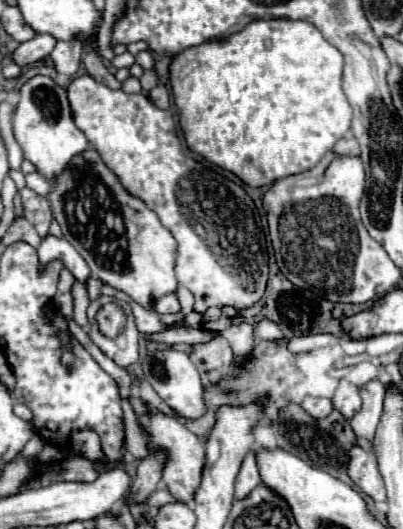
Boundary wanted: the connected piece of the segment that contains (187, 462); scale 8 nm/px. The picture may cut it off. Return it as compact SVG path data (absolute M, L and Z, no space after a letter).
M130 399L136 415L138 415L138 423L144 427L144 431L148 433L150 441L156 445L156 447L162 447L170 453L170 461L164 469L164 483L168 487L168 491L176 497L176 501L180 503L190 503L196 495L196 487L200 487L200 475L204 471L204 443L200 441L200 437L196 437L194 433L190 433L184 425L180 425L174 417L170 415L164 415L156 409L150 409L144 401L140 399Z

